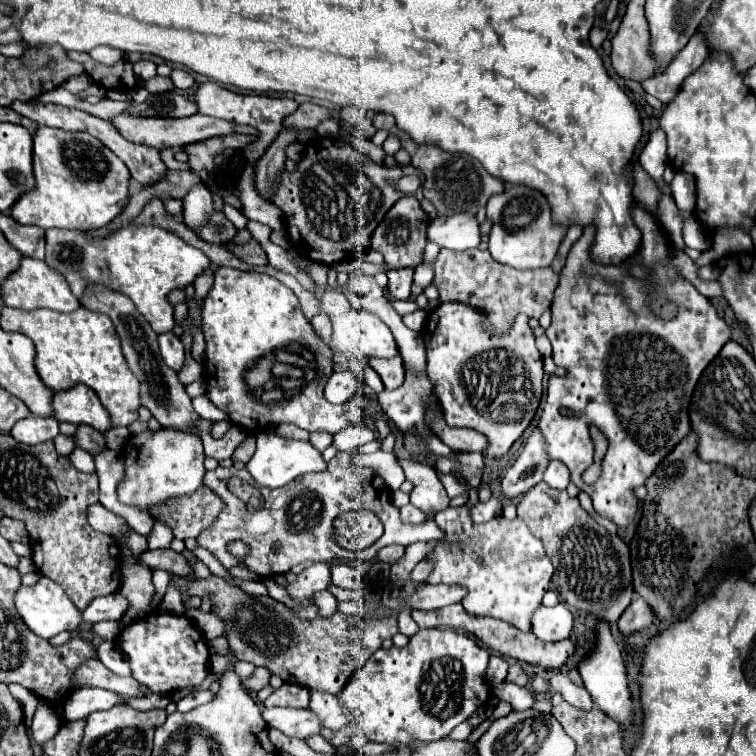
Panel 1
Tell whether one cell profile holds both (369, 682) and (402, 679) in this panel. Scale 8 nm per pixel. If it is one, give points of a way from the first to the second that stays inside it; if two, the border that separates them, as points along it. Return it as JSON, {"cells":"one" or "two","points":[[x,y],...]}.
{"cells":"one","points":[[370,685]]}

